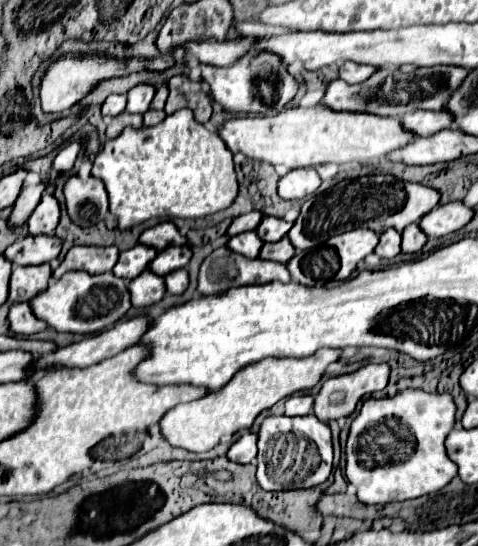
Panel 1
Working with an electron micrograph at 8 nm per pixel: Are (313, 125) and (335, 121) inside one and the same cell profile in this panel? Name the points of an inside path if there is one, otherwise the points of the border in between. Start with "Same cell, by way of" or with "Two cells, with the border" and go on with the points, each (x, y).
Same cell, by way of (320, 124)

